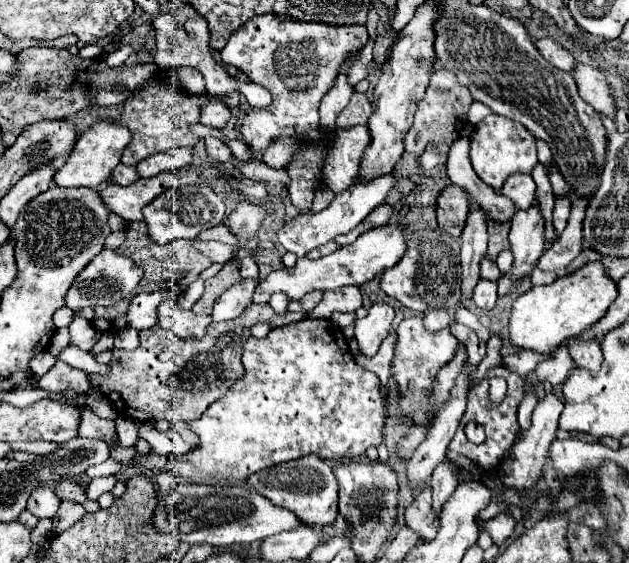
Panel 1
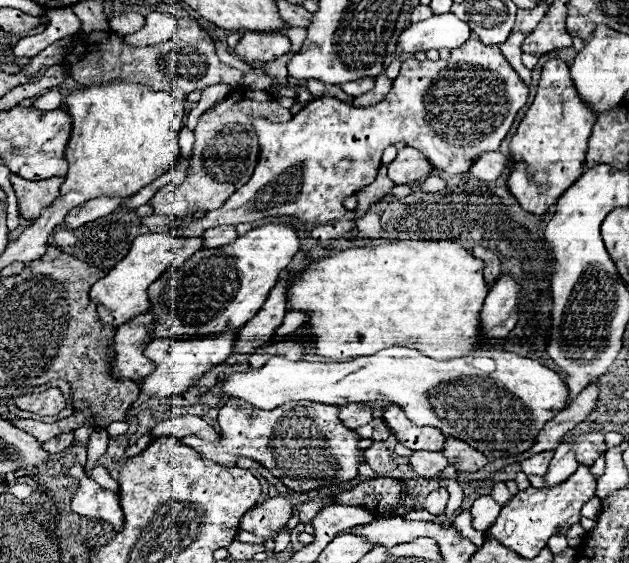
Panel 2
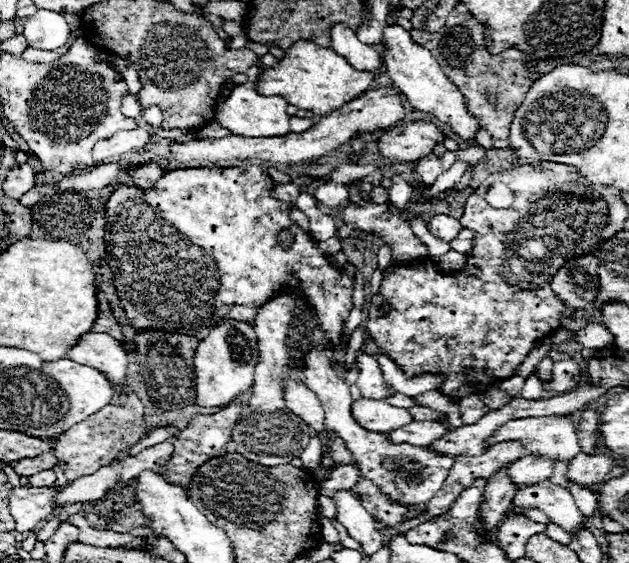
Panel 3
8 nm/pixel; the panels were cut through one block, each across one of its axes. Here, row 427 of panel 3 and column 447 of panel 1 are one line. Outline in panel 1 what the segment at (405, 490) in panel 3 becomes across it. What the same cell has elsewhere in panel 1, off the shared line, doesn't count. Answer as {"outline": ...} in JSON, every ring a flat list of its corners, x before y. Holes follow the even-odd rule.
{"outline":[[422,316,406,318,398,328,398,342,394,348,394,360,392,360,392,372,398,382,398,388,402,392,402,412,410,418,424,418,424,410,428,410,428,390,432,386,432,376,440,366,444,366,456,352,458,338,450,332,450,328,430,332,424,326]]}

